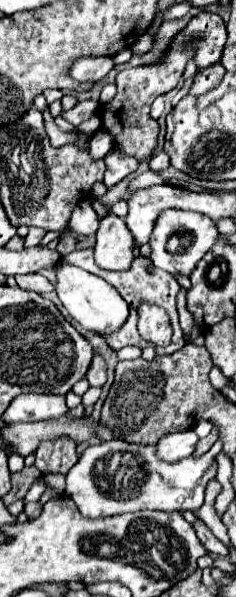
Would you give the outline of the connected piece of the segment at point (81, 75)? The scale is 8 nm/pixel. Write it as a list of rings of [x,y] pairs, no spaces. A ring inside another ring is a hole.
[[[98,57],[98,59],[78,59],[70,71],[70,75],[78,81],[102,81],[114,67],[114,61],[110,57]]]

